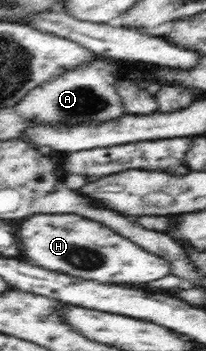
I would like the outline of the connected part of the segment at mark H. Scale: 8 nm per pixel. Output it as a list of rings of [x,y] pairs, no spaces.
[[[31,215],[19,225],[19,241],[23,253],[33,259],[35,265],[99,283],[141,285],[170,274],[166,259],[143,250],[130,239],[107,229],[105,224],[81,215]]]

